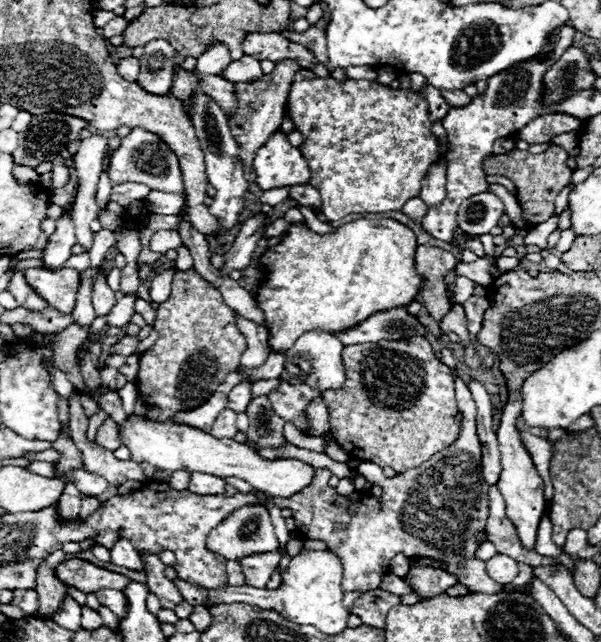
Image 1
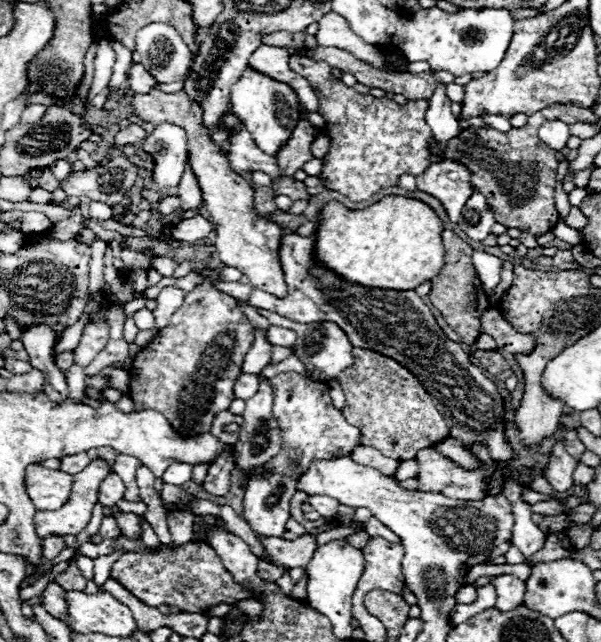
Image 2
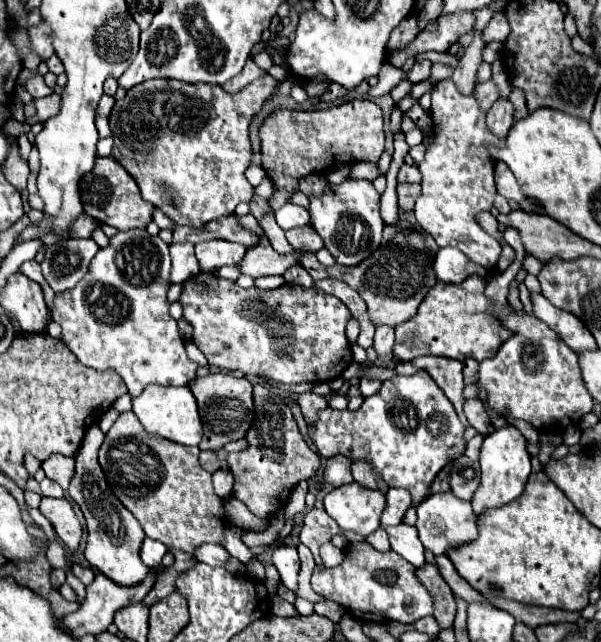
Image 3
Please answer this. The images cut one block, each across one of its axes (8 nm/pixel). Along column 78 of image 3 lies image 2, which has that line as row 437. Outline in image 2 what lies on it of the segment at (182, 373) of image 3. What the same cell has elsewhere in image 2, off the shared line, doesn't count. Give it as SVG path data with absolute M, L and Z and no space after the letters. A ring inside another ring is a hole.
M282 372L272 378L274 390L274 418L282 430L280 452L264 464L272 470L268 478L250 478L244 492L244 516L250 528L260 536L282 536L284 526L290 520L290 500L296 494L298 478L316 460L336 460L350 456L360 446L360 430L350 426L342 410L332 406L328 384L310 382L302 374Z

